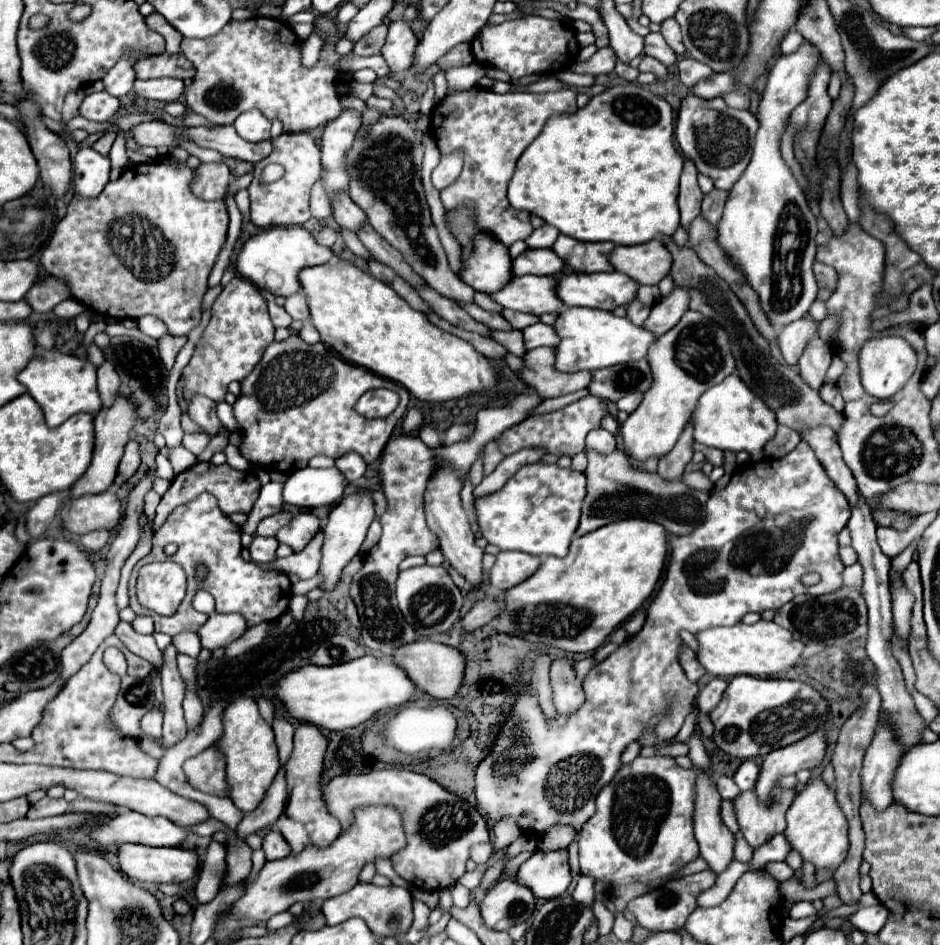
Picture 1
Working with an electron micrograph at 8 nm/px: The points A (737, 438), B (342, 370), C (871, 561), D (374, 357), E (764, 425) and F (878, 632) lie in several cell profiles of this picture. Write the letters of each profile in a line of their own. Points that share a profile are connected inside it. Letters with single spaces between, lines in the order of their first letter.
A E
B
C F
D

